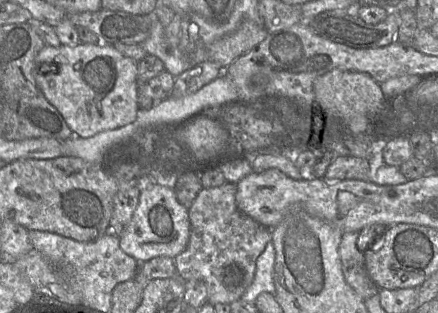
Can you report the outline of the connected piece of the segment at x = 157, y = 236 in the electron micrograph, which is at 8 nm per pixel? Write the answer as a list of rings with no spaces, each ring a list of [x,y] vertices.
[[[154,177],[137,179],[140,191],[139,203],[127,229],[119,236],[119,246],[123,252],[138,263],[144,263],[154,257],[175,258],[187,247],[190,237],[188,209],[176,198],[174,190],[158,183]]]

